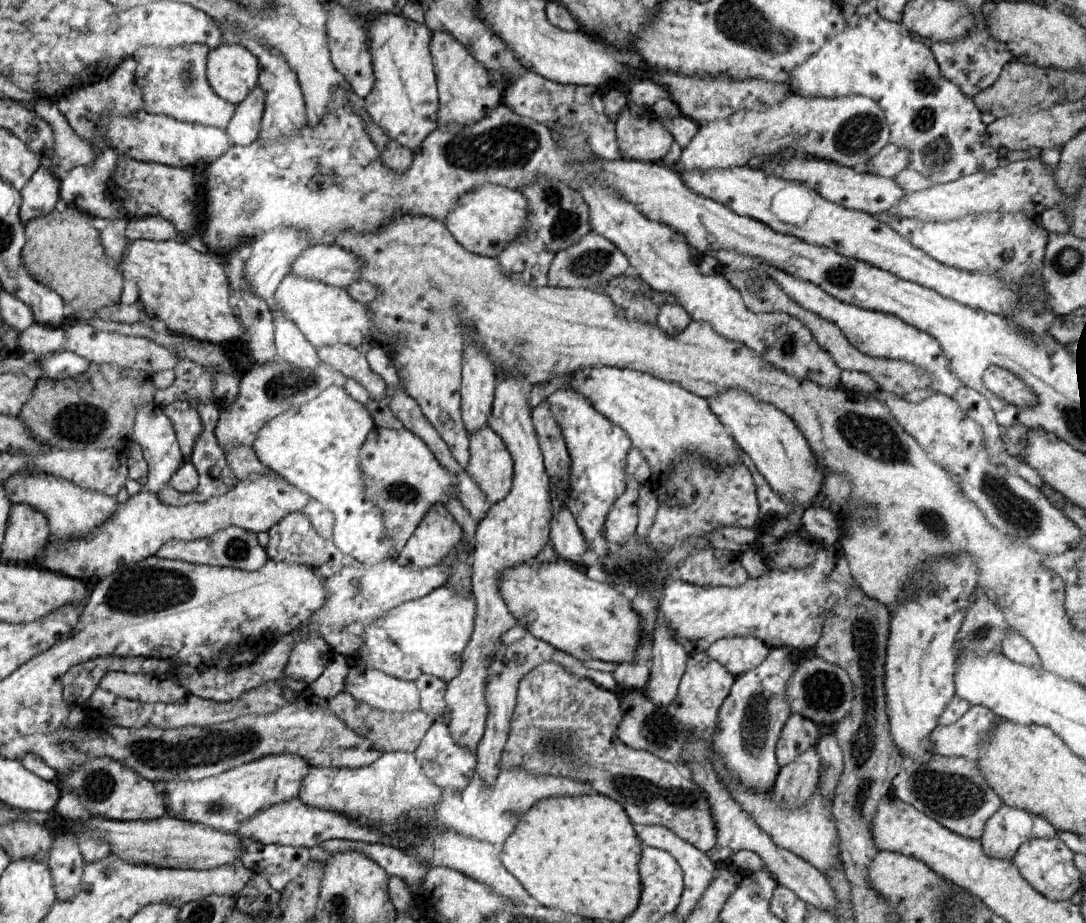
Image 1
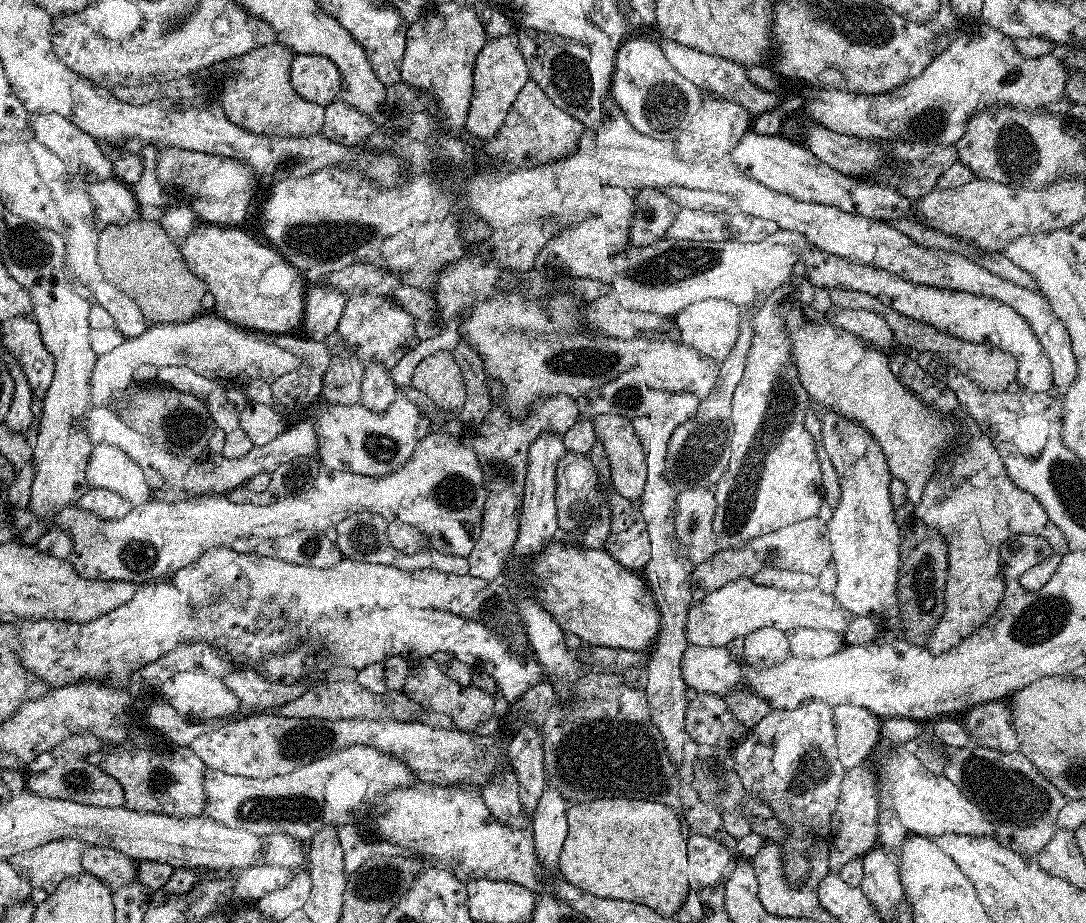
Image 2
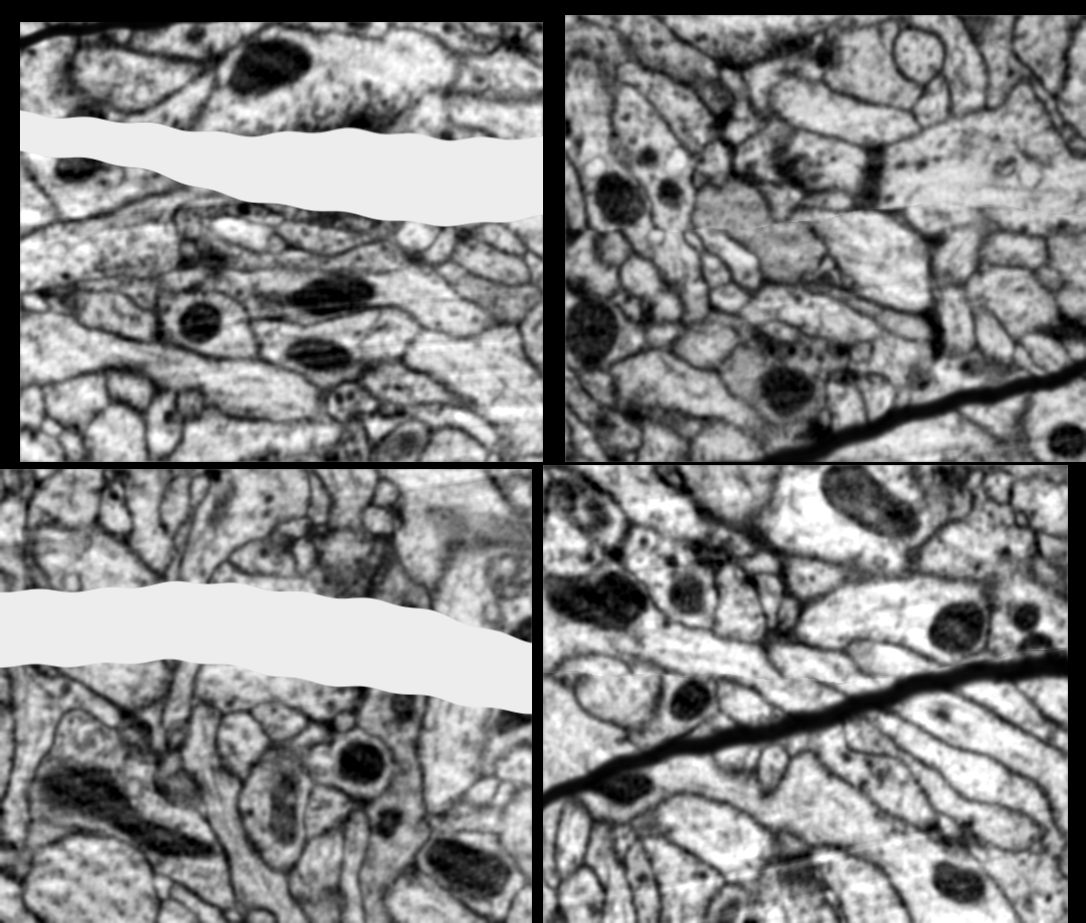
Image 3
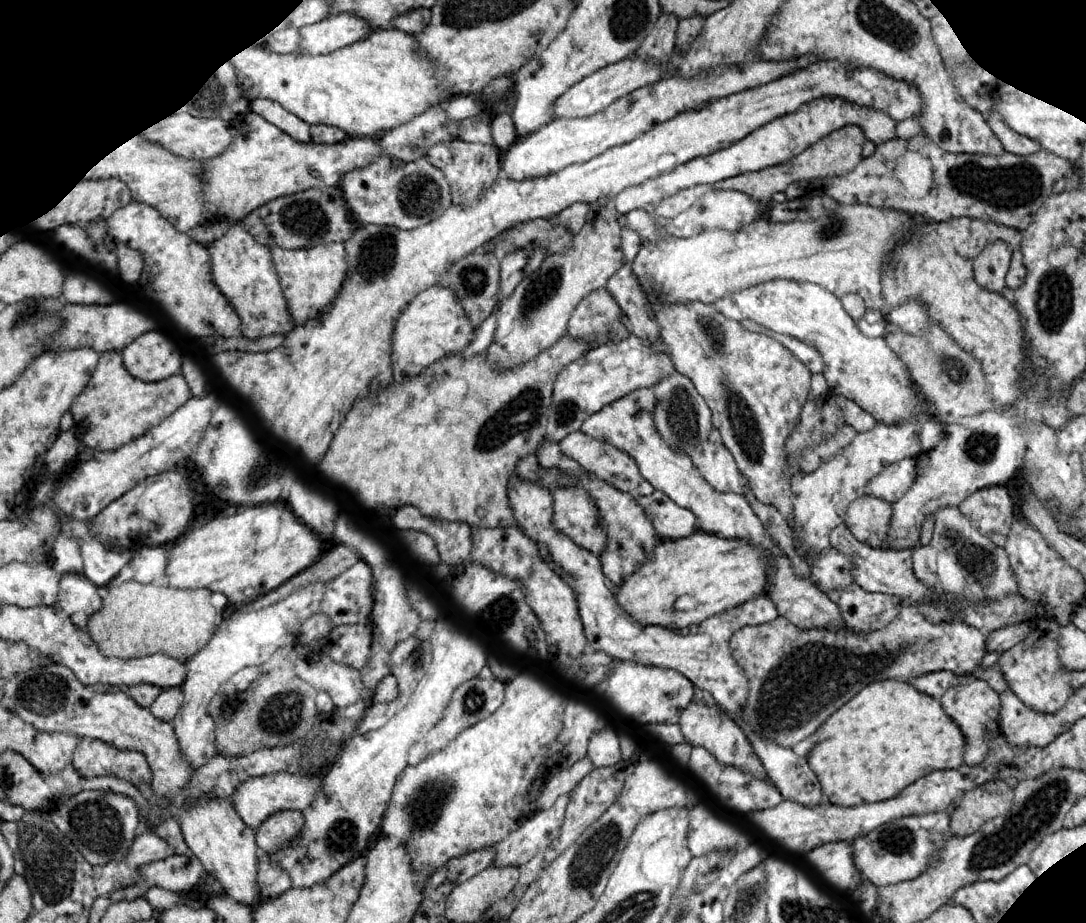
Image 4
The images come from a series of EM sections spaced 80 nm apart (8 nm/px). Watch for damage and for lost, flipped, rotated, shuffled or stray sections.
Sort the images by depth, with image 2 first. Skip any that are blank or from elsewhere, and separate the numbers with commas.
2, 4, 3, 1

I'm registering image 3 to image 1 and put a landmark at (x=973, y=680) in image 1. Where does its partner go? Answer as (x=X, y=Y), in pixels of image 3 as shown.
(x=510, y=757)

